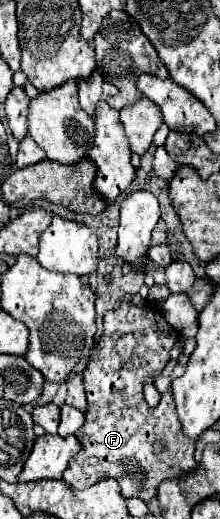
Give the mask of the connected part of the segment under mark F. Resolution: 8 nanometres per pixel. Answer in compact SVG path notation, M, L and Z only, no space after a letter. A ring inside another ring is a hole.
M123 302L117 310L107 312L103 322L105 332L83 370L89 410L85 414L85 424L75 434L81 442L81 452L71 458L63 480L83 490L99 480L115 478L125 498L149 502L163 480L181 478L195 470L195 442L181 432L171 390L165 392L157 408L149 408L143 398L143 378L163 372L179 334L165 322L163 314L149 304L139 308L131 302ZM157 440L165 446L159 454L153 452Z

